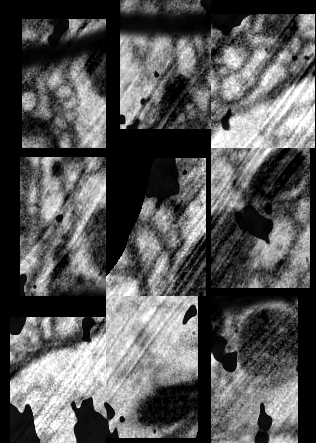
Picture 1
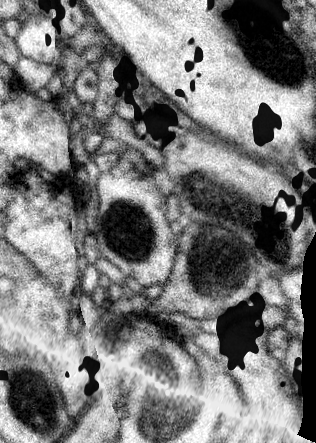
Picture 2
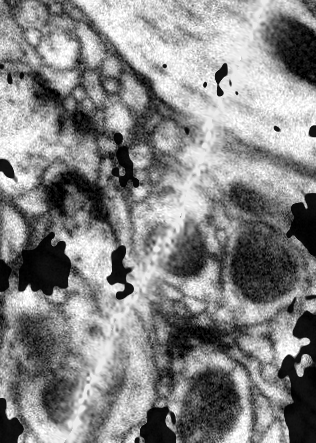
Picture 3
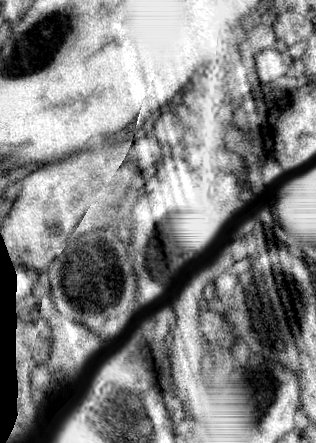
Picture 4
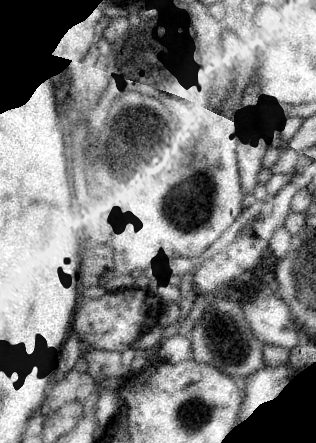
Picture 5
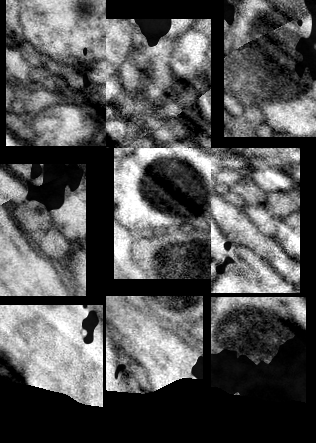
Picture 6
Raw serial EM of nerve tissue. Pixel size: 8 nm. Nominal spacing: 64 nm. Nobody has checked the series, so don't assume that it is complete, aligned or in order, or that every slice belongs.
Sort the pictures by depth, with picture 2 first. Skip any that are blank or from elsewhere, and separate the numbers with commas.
2, 3, 4, 1, 6, 5

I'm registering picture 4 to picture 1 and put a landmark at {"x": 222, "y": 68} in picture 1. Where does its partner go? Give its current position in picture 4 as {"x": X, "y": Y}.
{"x": 279, "y": 50}

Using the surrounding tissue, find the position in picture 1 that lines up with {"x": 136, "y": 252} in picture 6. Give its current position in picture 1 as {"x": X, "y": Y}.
{"x": 234, "y": 389}

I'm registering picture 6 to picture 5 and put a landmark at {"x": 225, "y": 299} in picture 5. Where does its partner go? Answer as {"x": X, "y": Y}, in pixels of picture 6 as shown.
{"x": 166, "y": 108}

